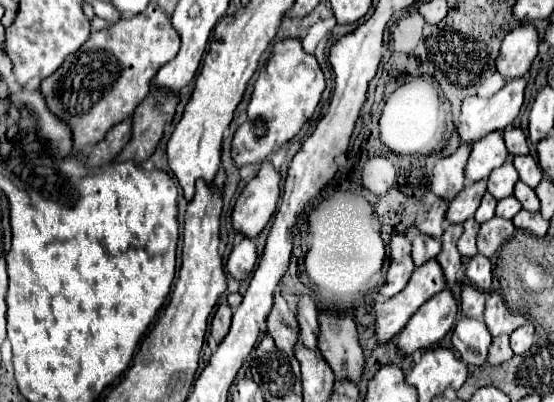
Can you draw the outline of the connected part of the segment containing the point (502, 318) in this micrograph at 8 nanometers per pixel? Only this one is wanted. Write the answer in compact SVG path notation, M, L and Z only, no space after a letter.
M491 292L485 306L485 324L493 336L499 334L511 334L517 330L523 322L527 322L525 316L517 312L509 312L503 304L503 298L499 292Z

